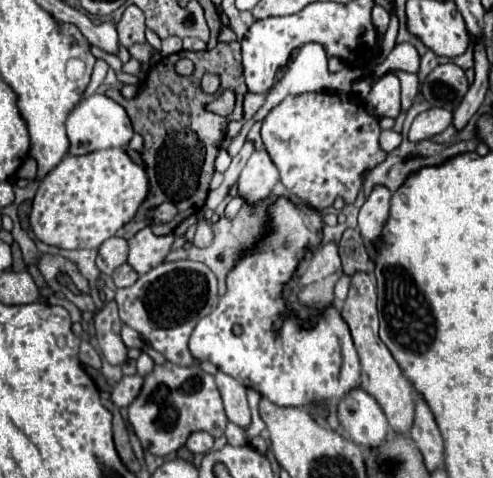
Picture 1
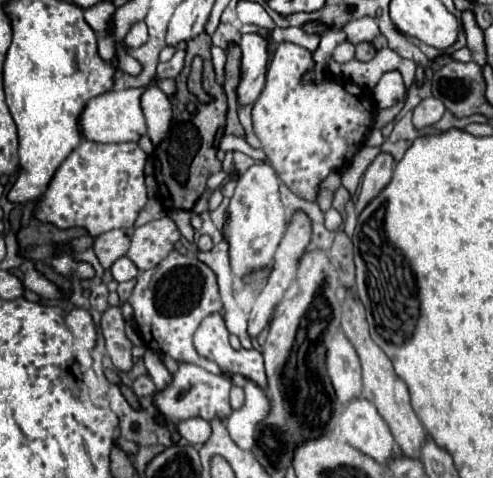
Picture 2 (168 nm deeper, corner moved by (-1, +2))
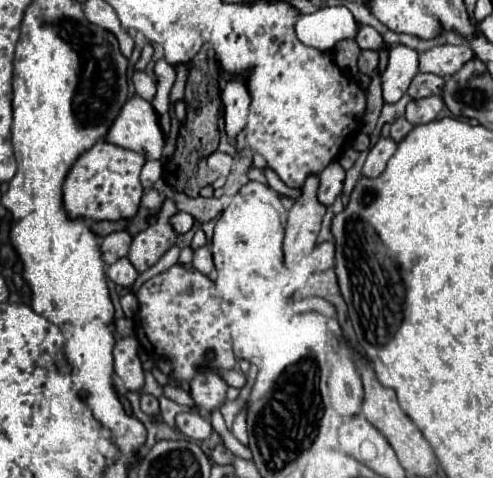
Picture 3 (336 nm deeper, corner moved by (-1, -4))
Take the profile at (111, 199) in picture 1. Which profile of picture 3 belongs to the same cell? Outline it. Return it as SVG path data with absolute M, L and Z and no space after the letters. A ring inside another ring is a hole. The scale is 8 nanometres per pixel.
M99 140L91 150L83 152L71 166L63 184L63 210L71 220L131 220L139 212L143 186L139 180L145 158L133 150L125 150Z

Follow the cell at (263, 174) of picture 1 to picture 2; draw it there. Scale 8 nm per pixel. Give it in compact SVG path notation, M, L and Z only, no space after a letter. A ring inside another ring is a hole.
M265 162L251 166L237 180L235 194L229 202L227 212L229 214L223 224L223 238L229 242L231 274L243 278L257 268L269 268L273 264L273 254L287 228L285 208L279 198L279 178L275 170Z

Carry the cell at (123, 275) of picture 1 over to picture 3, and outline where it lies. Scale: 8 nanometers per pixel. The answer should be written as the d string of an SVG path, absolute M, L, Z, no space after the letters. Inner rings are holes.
M121 258L121 260L117 260L113 266L107 268L107 276L109 276L115 284L129 288L129 286L135 282L135 278L137 278L137 270L131 266L131 262L129 262L127 258Z

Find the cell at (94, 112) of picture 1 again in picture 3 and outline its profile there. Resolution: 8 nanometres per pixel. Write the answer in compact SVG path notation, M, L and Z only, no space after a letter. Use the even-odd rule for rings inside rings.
M131 96L113 120L105 140L109 144L139 152L147 160L161 160L163 134L153 106L141 96Z

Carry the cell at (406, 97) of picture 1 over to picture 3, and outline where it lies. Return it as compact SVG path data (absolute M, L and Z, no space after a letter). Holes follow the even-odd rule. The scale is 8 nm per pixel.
M465 42L461 46L435 46L419 56L419 72L437 74L445 78L455 74L471 58L473 50Z

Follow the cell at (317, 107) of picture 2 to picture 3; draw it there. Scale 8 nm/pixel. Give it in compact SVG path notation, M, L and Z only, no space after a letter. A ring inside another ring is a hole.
M285 2L223 4L211 32L211 44L219 54L223 70L247 74L247 86L253 102L249 108L249 122L243 129L247 132L247 143L242 150L249 147L253 152L259 152L267 160L267 166L273 168L291 188L301 188L309 176L319 176L323 168L335 162L351 138L359 134L365 114L365 92L355 80L339 70L331 52L319 52L299 42L293 30L293 22L297 18L297 10Z

